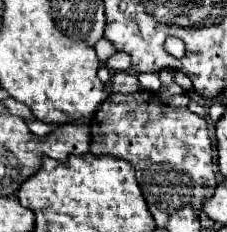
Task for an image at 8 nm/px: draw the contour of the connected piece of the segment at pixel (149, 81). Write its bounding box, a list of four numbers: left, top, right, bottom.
[137,72,161,92]

